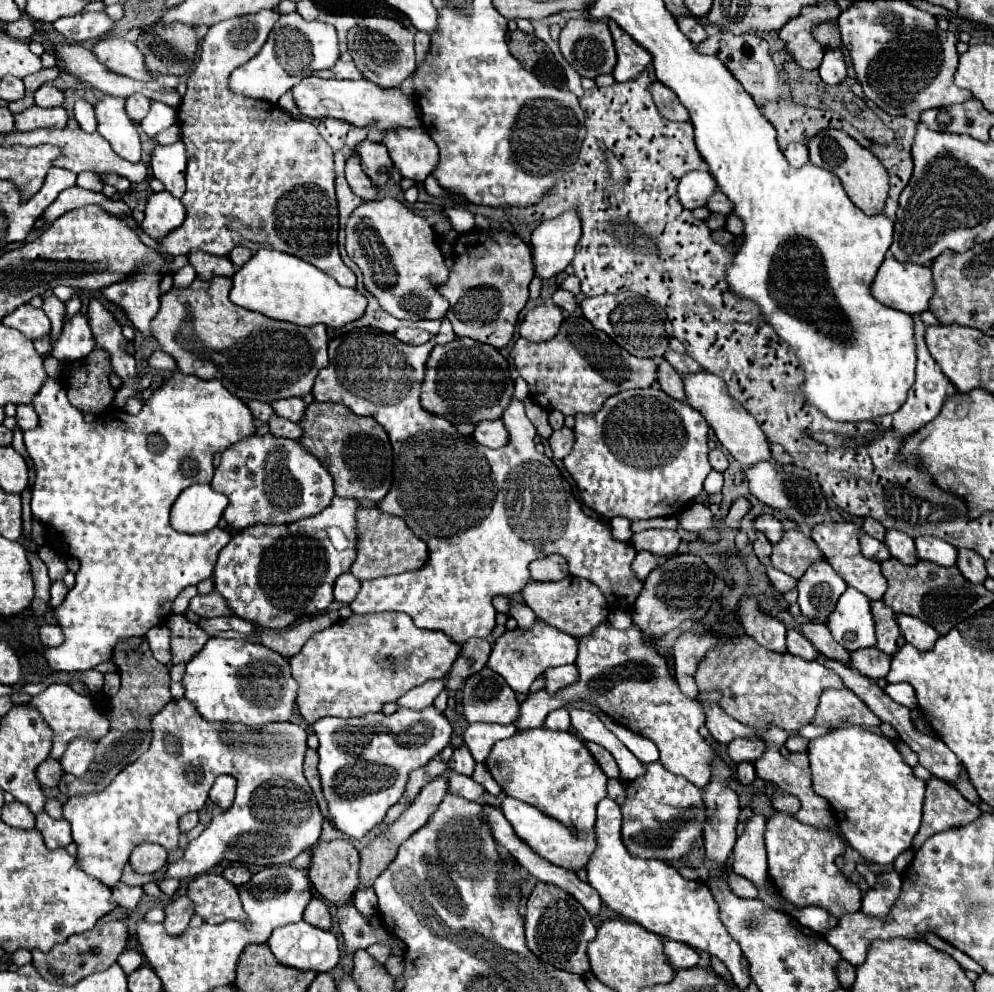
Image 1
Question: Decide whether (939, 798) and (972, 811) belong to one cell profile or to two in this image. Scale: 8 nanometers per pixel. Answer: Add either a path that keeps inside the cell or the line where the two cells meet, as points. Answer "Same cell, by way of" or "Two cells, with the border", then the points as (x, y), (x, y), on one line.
Same cell, by way of (948, 807)

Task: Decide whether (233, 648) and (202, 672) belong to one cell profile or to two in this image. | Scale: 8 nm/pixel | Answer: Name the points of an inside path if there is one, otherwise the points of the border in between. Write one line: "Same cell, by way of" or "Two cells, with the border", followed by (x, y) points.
Same cell, by way of (217, 661)

